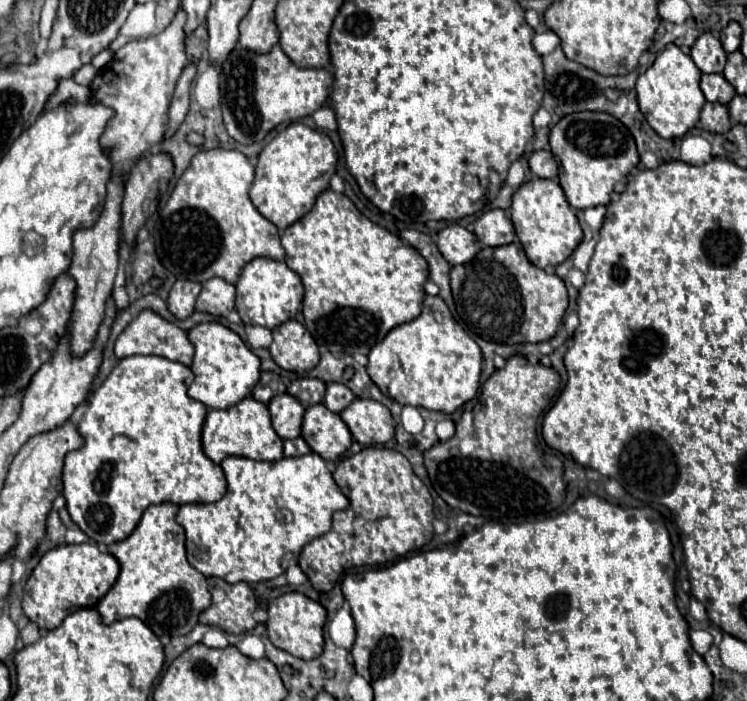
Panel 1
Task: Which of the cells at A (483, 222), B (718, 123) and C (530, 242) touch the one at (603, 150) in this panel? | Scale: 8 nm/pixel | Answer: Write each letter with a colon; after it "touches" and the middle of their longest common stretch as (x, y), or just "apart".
A: apart
B: apart
C: touches (565, 195)

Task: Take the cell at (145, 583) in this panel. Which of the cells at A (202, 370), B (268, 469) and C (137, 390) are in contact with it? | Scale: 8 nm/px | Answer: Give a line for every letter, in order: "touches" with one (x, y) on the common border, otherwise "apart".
A: apart
B: touches (185, 547)
C: touches (140, 518)

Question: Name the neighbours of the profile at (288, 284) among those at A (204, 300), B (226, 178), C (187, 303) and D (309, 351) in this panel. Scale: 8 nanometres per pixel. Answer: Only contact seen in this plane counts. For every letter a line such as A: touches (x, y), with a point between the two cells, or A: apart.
A: touches (234, 296)
B: touches (254, 258)
C: apart
D: touches (283, 322)

